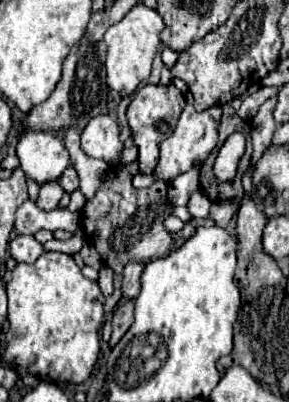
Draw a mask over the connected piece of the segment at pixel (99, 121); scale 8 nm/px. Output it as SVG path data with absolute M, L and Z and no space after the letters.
M109 115L93 117L81 133L81 147L89 157L103 159L109 165L117 165L123 151L117 123Z

